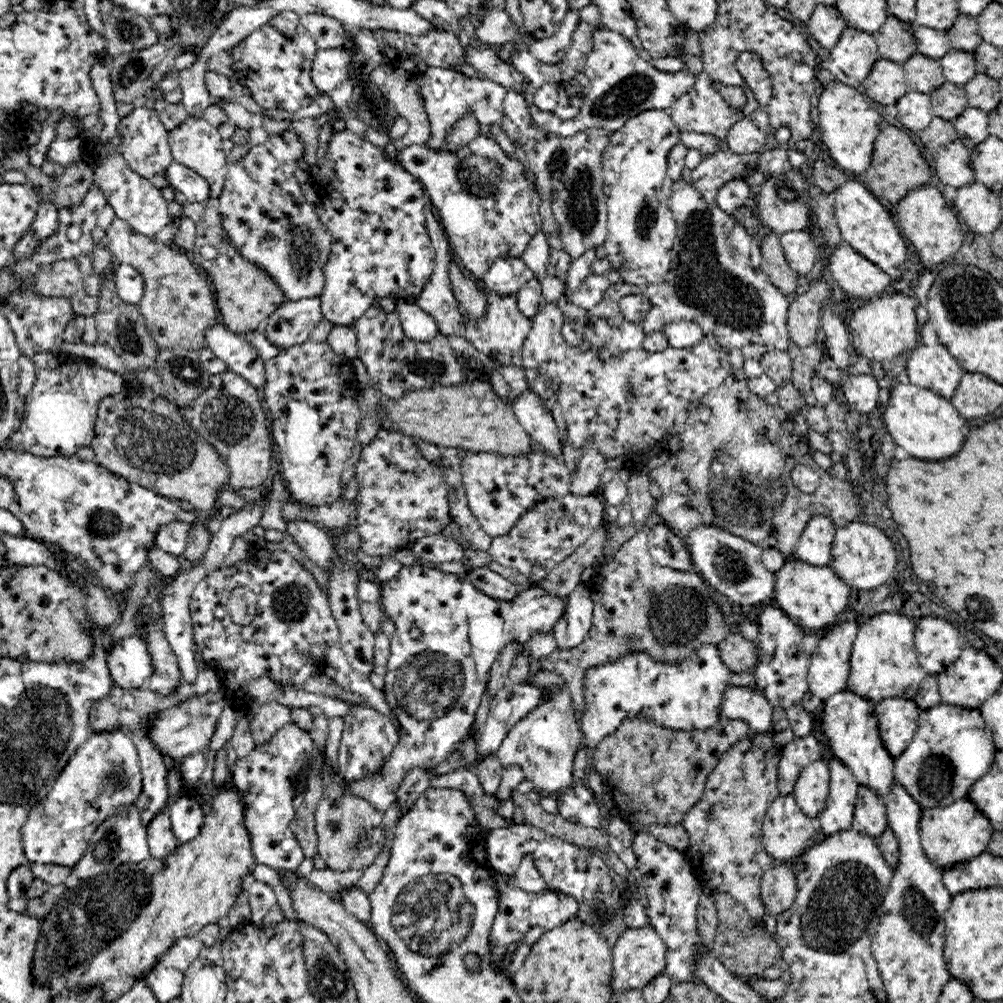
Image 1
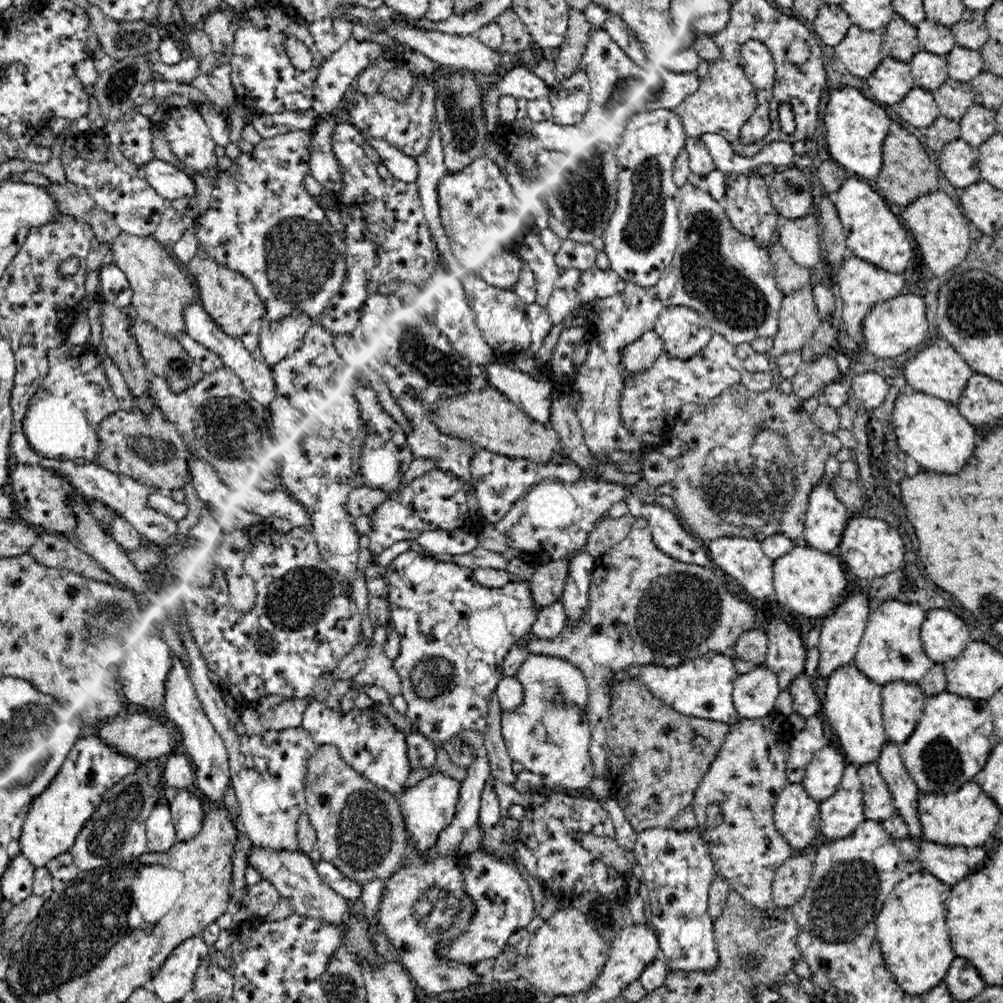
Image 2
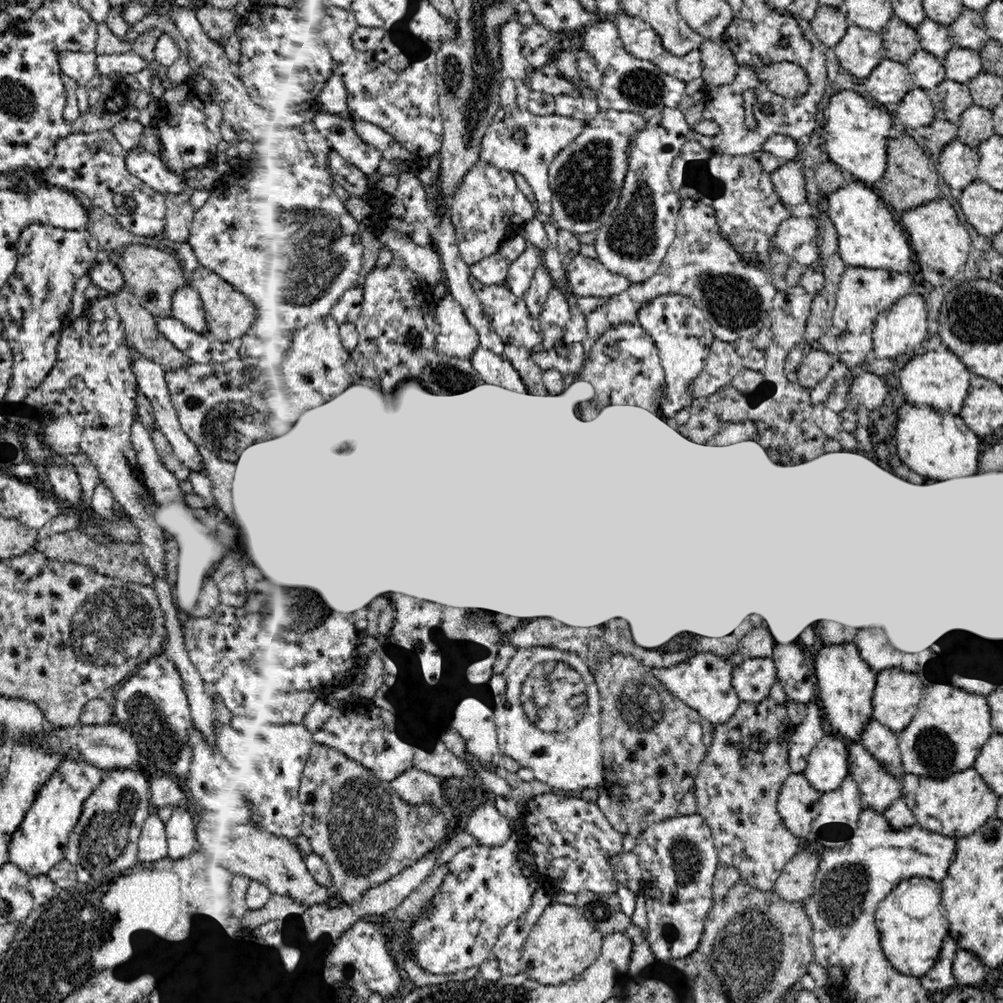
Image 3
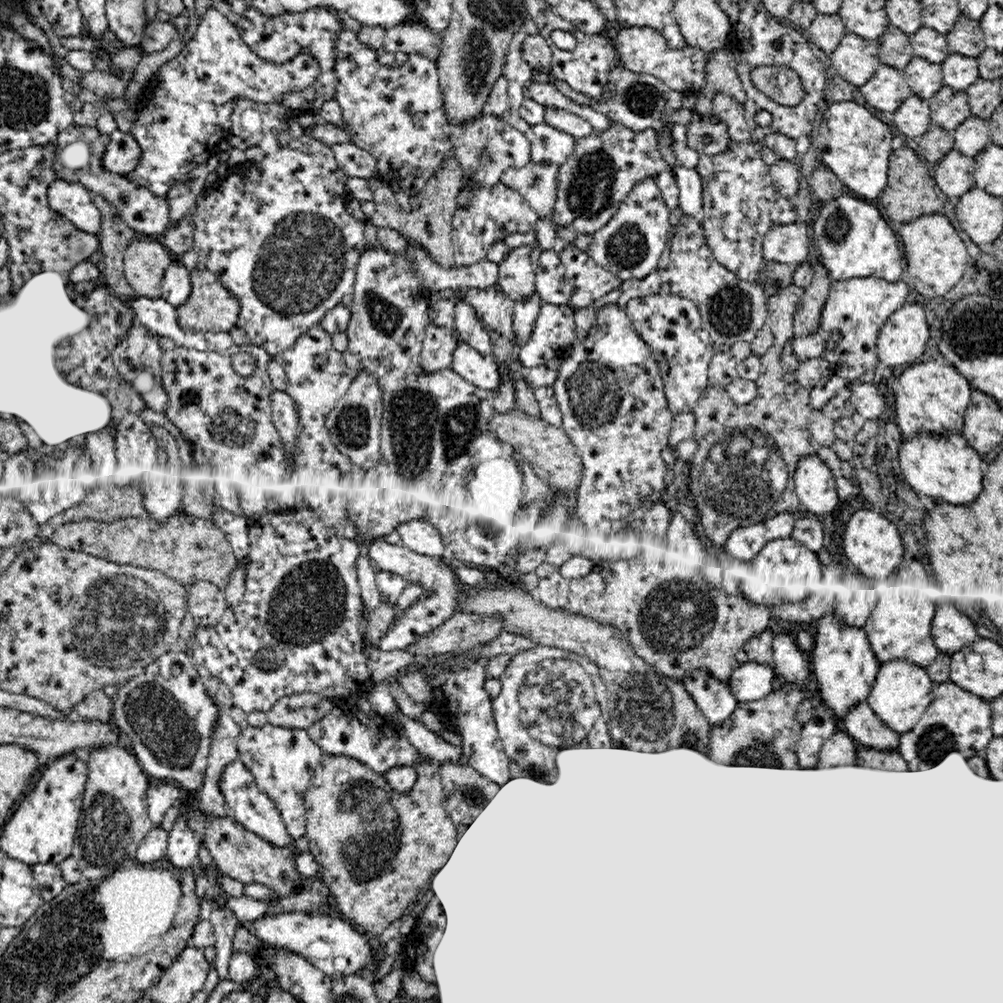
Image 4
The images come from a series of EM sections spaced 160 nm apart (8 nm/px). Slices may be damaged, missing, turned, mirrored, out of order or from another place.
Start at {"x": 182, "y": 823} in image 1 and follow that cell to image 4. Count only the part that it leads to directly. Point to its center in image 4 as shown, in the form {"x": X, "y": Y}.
{"x": 183, "y": 848}

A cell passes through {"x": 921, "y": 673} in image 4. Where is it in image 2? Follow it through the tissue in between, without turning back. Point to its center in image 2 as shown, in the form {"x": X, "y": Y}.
{"x": 903, "y": 702}

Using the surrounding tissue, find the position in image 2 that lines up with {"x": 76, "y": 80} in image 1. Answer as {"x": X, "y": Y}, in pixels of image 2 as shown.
{"x": 72, "y": 84}

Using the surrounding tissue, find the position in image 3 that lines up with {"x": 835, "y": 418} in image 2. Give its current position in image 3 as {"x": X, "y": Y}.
{"x": 831, "y": 416}

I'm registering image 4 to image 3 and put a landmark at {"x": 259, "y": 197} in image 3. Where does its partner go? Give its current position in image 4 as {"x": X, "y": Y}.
{"x": 249, "y": 189}

